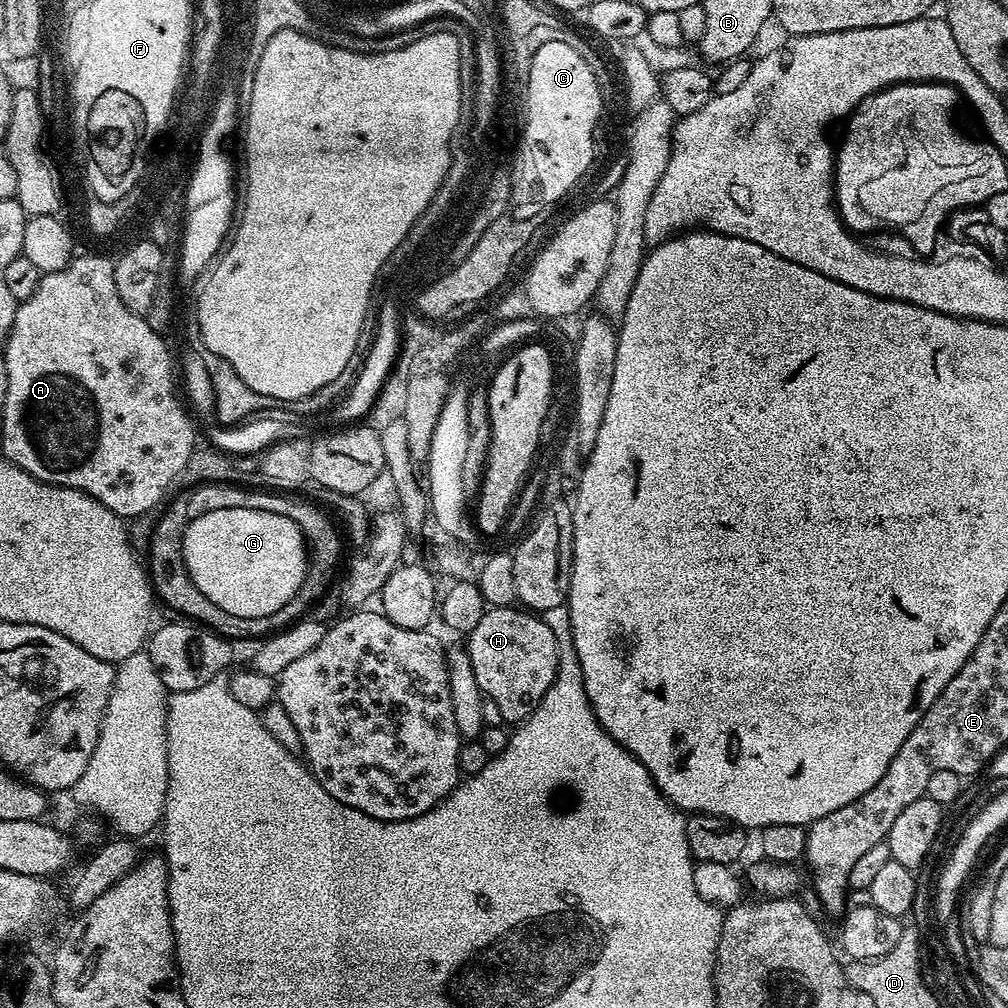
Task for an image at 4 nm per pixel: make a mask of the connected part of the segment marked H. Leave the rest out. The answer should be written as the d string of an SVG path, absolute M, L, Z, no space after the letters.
M489 607L466 640L470 666L483 695L494 700L509 725L526 720L550 690L560 665L560 643L554 638L554 630L523 607Z

